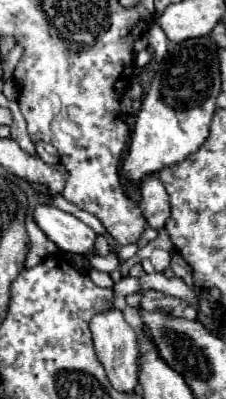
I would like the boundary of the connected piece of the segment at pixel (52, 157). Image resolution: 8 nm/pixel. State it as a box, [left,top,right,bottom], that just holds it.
[34,142,60,164]

